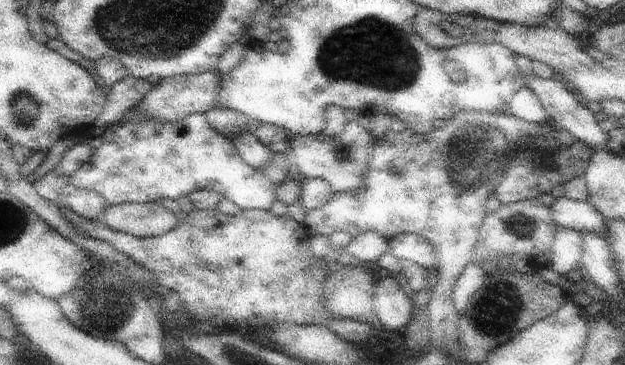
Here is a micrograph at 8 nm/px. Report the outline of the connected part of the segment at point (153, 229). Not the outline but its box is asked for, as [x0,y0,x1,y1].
[101,202,180,239]

